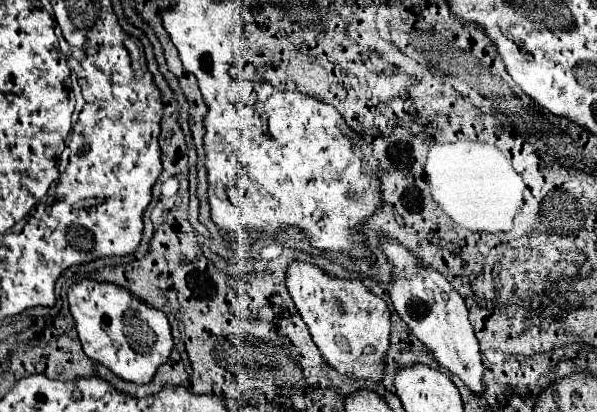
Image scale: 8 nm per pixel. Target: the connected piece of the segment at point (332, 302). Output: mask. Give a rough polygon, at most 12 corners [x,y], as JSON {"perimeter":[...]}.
{"perimeter":[[305,262],[287,288],[323,360],[379,384],[385,300]]}

